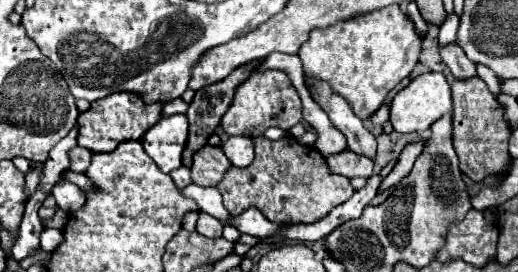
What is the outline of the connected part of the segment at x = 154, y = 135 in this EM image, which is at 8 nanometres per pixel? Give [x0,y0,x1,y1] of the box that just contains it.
[144,114,188,172]

